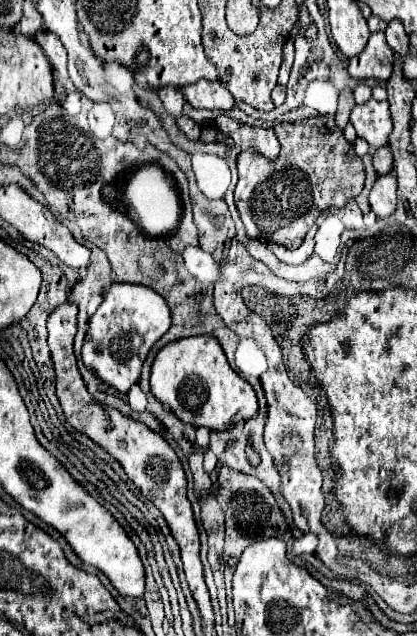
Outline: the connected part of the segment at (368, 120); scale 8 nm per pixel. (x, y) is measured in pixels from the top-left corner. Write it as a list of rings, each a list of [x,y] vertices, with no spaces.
[[[367,100],[367,104],[355,104],[351,110],[351,124],[357,130],[359,138],[365,138],[371,148],[381,148],[389,144],[391,134],[391,114],[387,100]]]

